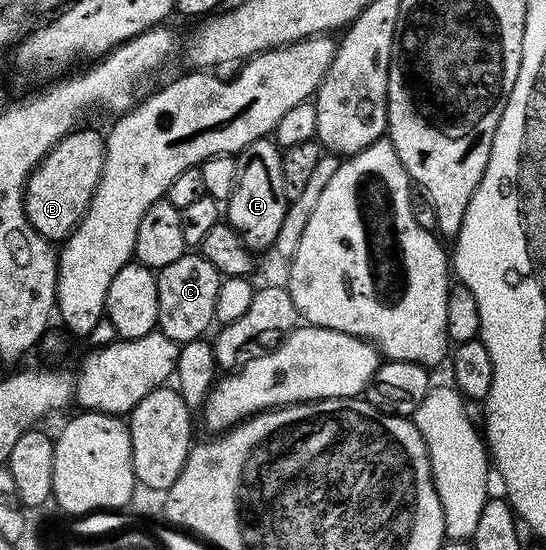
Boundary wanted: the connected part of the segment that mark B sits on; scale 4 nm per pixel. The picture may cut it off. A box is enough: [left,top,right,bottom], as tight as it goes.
[24,127,106,243]

